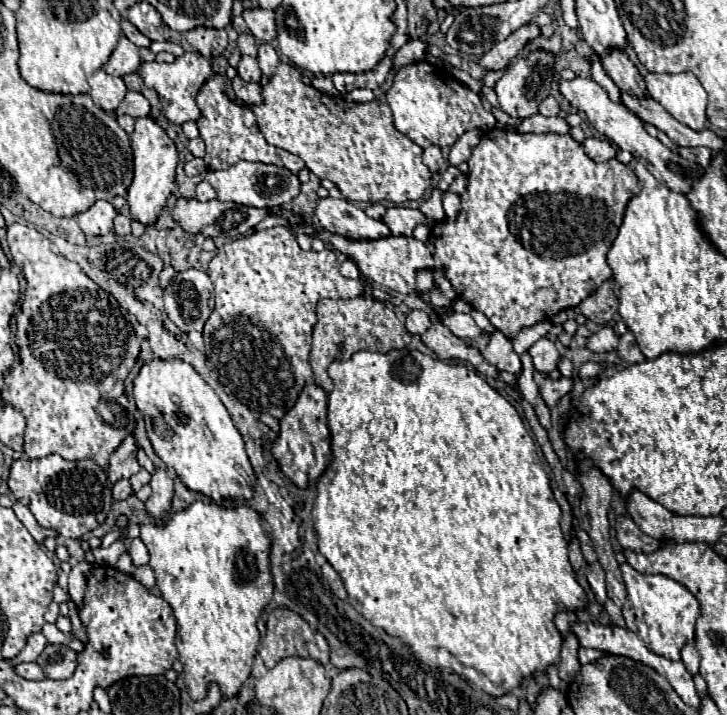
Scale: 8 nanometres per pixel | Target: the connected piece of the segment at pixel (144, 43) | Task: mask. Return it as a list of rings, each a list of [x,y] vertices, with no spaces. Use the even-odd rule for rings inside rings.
[[[123,20],[123,22],[121,22],[121,28],[123,28],[123,34],[125,34],[133,44],[139,44],[139,48],[149,48],[149,46],[151,46],[151,40],[147,40],[147,36],[143,36],[129,20]]]

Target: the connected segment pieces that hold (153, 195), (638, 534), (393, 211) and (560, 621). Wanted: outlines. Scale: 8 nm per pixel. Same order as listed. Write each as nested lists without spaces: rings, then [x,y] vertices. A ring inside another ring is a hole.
[[[149,116],[135,120],[135,130],[131,134],[131,148],[133,148],[133,184],[127,194],[127,202],[131,208],[131,216],[143,224],[153,224],[161,214],[167,198],[173,194],[175,186],[175,168],[179,162],[175,142],[167,136],[167,132]]]
[[[619,516],[615,530],[617,530],[619,544],[635,552],[655,552],[661,544],[659,540],[647,536],[629,516]]]
[[[393,206],[393,208],[387,208],[383,218],[385,226],[391,230],[391,234],[395,236],[411,236],[413,234],[413,228],[421,222],[425,224],[433,224],[431,220],[427,220],[419,210],[411,210],[411,208],[401,208],[401,206]]]
[[[563,610],[563,612],[559,612],[555,616],[555,626],[561,632],[561,636],[565,636],[569,632],[569,624],[571,622],[575,622],[575,614],[571,610]]]

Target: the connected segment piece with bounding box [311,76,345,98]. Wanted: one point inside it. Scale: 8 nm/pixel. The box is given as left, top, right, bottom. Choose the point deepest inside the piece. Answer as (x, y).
(324, 84)

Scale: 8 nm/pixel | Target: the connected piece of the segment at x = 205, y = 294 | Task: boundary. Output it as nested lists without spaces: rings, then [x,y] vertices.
[[[189,268],[169,282],[163,300],[165,312],[177,328],[201,332],[215,306],[215,288],[203,270]]]

